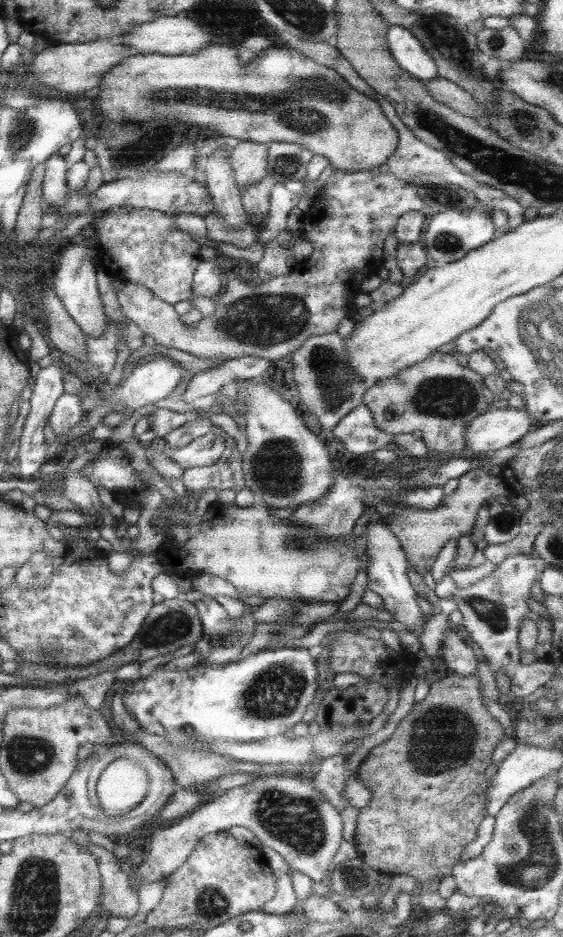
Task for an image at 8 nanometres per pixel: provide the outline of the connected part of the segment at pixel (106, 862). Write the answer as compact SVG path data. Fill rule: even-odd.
M90 842L87 846L97 859L100 880L99 906L111 916L132 919L137 912L137 893L131 889L131 881L122 860L107 848Z

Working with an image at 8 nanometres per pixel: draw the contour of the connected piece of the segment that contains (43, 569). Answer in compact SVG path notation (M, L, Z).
M37 551L31 554L29 559L17 568L14 574L15 586L19 590L25 588L41 589L52 575L51 557L45 551Z

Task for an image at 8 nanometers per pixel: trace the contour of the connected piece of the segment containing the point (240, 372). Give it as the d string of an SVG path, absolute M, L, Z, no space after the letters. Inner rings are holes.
M257 356L227 359L215 368L195 373L187 382L181 398L185 404L192 404L237 379L263 379L269 364L273 363Z

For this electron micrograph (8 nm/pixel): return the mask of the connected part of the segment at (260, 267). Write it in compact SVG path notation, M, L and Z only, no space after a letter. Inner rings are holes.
M283 230L276 238L269 243L263 243L262 258L255 263L257 268L257 278L259 283L271 280L277 276L286 276L293 270L293 258L289 252L281 249L281 245L291 246L295 238L291 237L289 232Z

